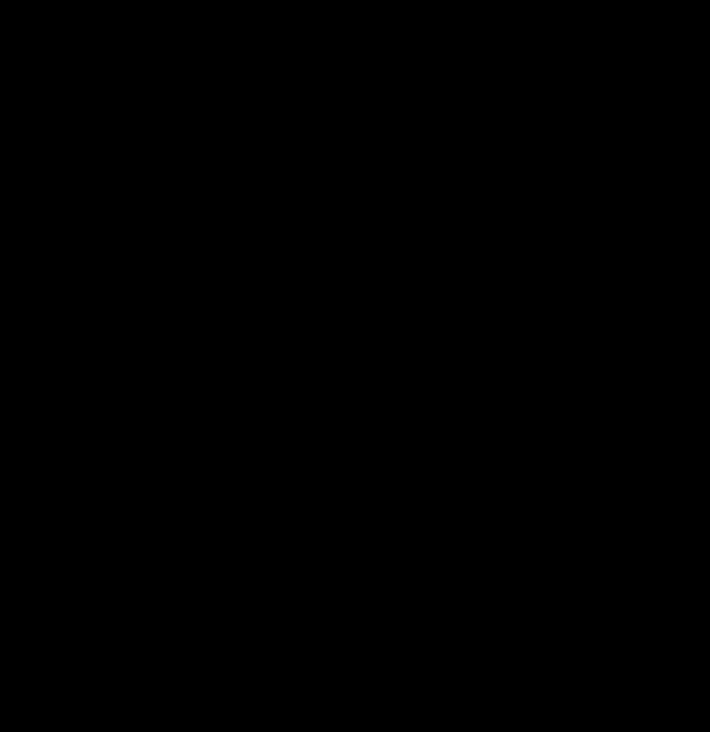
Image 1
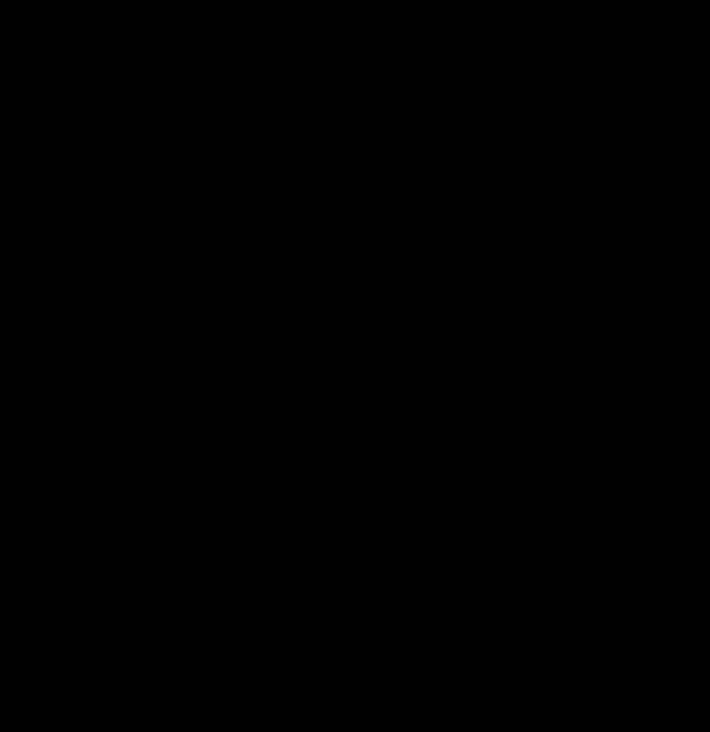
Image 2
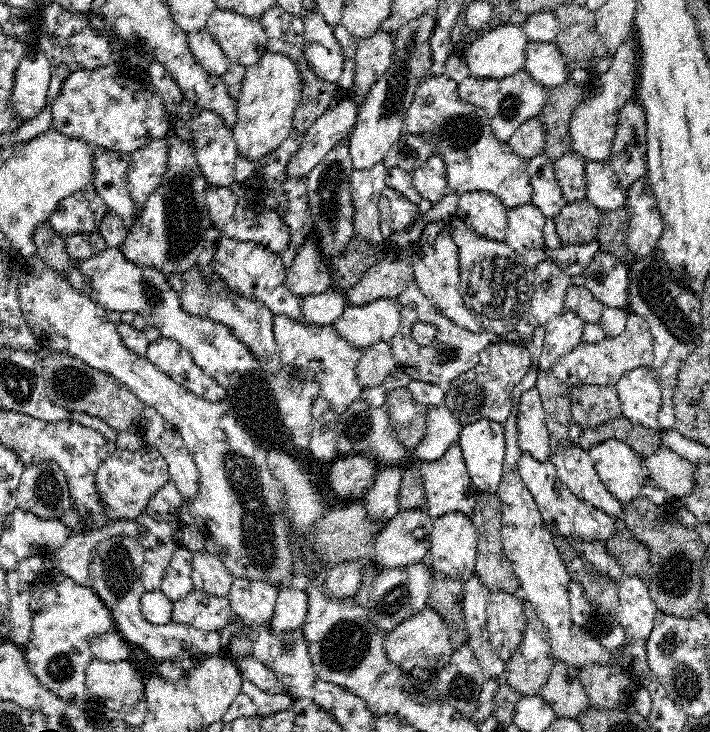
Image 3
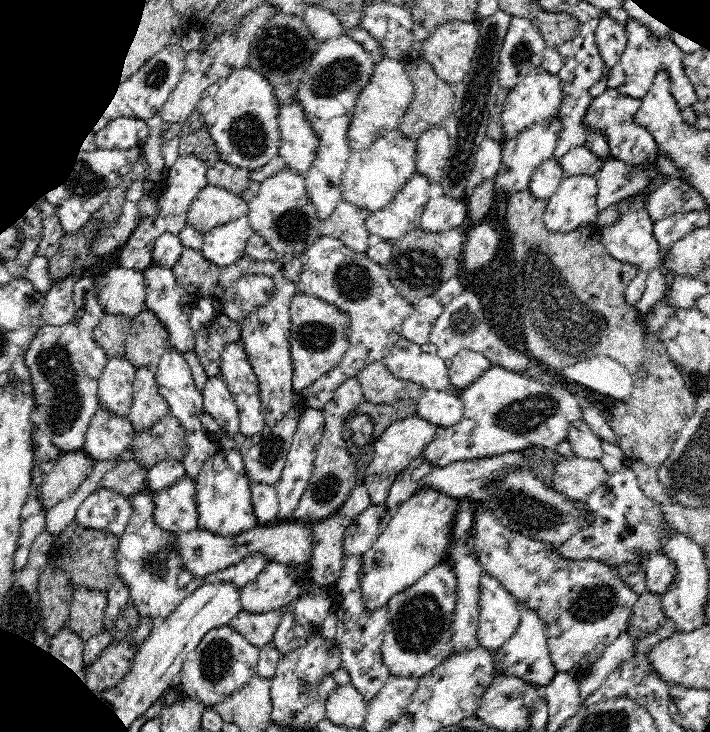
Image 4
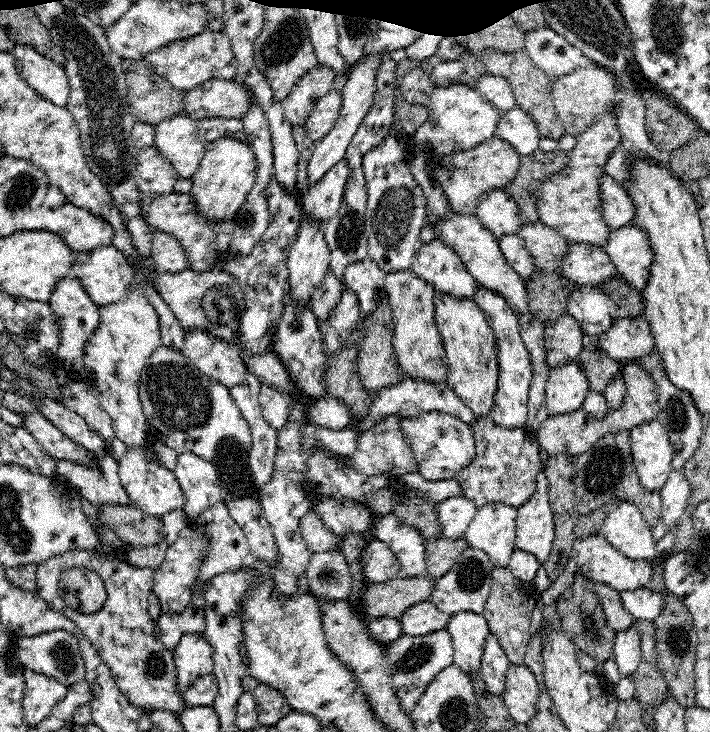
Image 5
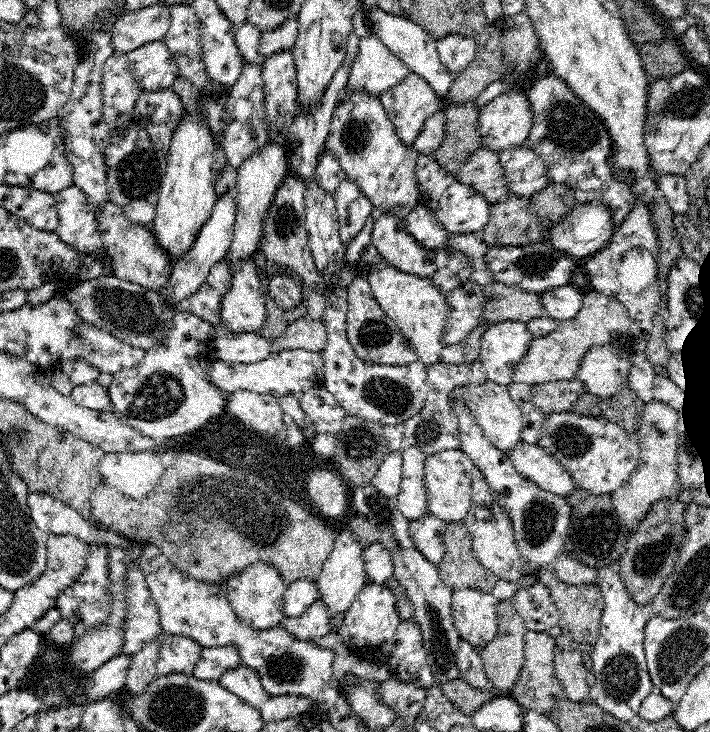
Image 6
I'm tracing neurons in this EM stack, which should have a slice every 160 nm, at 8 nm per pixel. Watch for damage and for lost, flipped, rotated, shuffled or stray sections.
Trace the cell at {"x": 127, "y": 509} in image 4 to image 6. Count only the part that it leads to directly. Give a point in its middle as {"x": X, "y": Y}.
{"x": 456, "y": 51}

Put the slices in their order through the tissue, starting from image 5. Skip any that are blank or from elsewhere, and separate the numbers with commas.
5, 3, 6, 4

